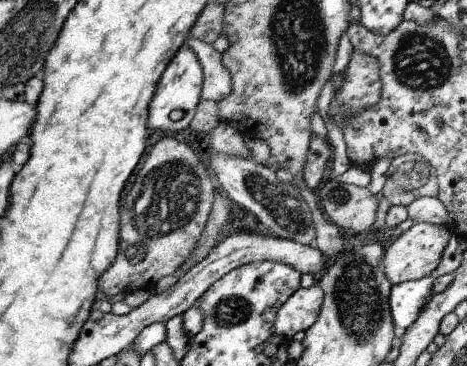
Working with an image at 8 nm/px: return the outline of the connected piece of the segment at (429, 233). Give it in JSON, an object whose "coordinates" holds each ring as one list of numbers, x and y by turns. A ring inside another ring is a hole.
{"coordinates":[[427,222,413,223,411,228,403,232,384,253,382,266,387,280,392,285,396,285,428,277,441,262,442,254,451,235,451,230,445,225,434,225]]}

